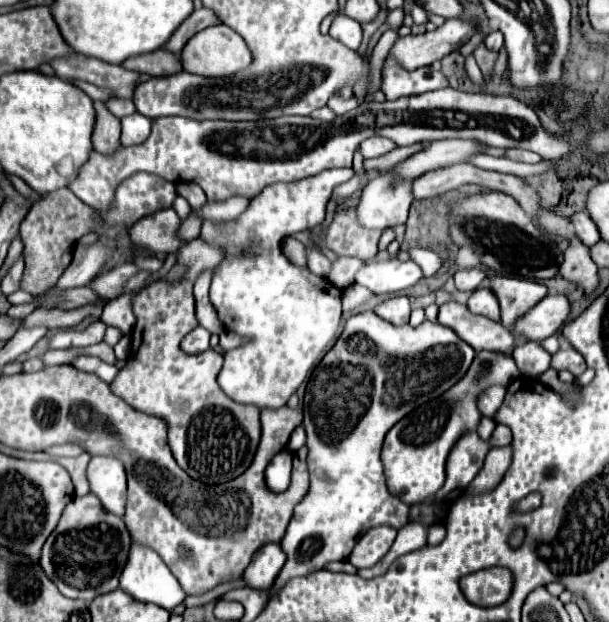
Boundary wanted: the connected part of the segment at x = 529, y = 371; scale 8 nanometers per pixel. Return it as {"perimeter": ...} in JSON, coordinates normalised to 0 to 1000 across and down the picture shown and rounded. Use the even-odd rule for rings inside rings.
{"perimeter":[[[864,548],[844,558],[841,574],[847,577],[847,587],[854,590],[857,603],[867,606],[887,606],[903,590],[903,568],[880,548]]]}

